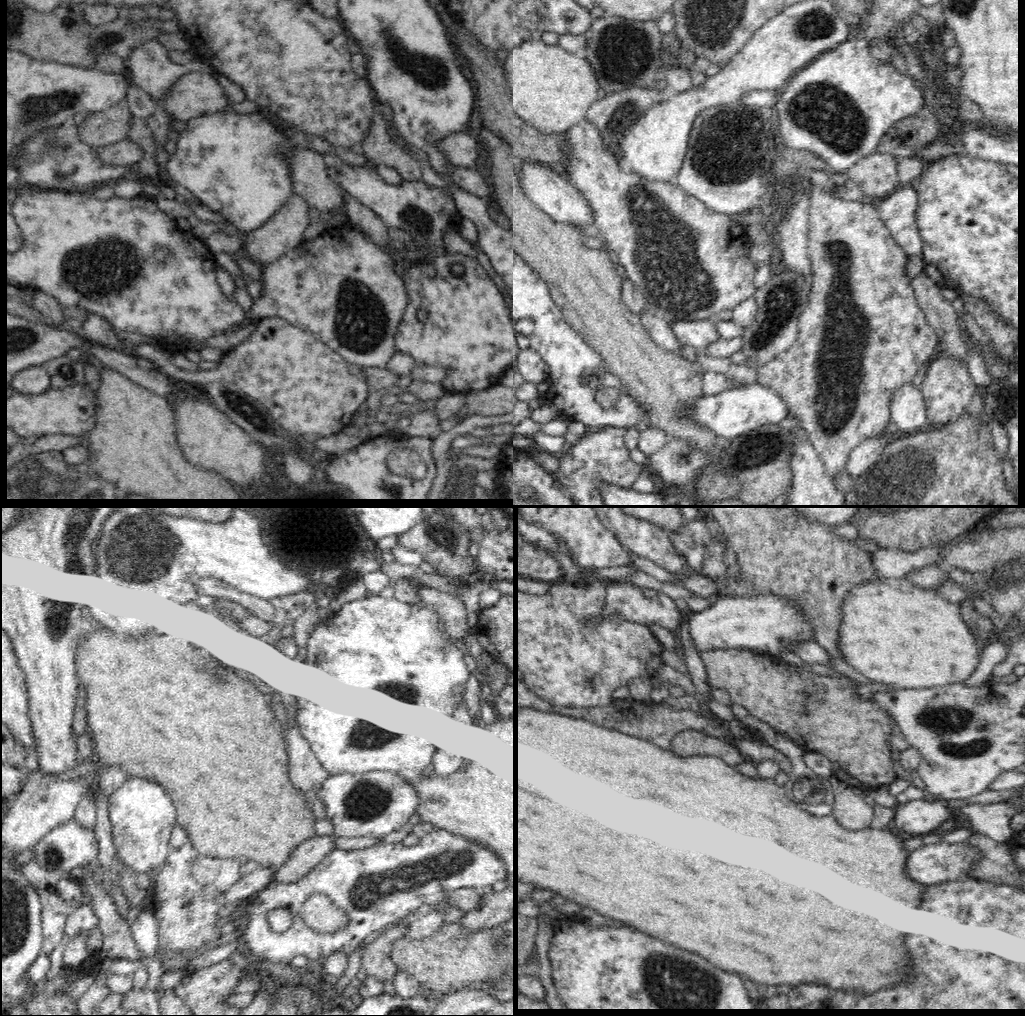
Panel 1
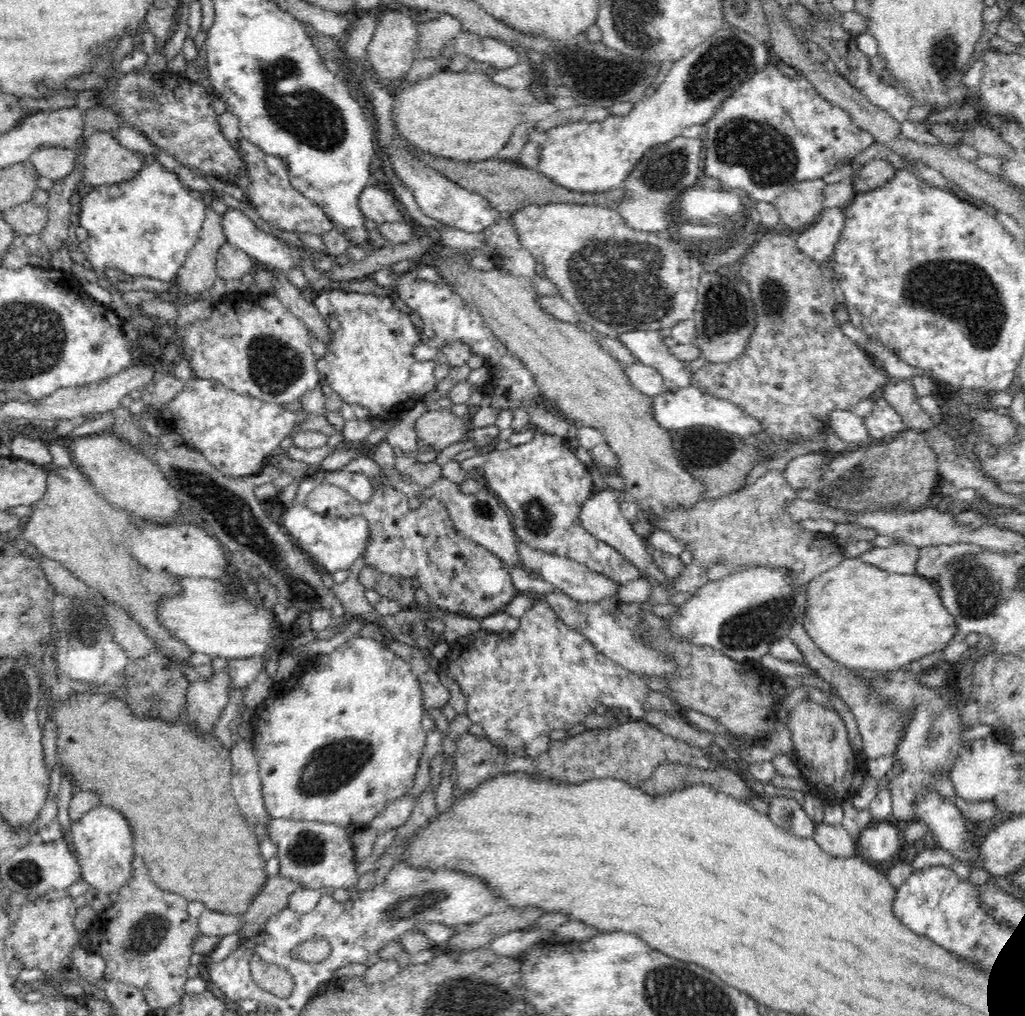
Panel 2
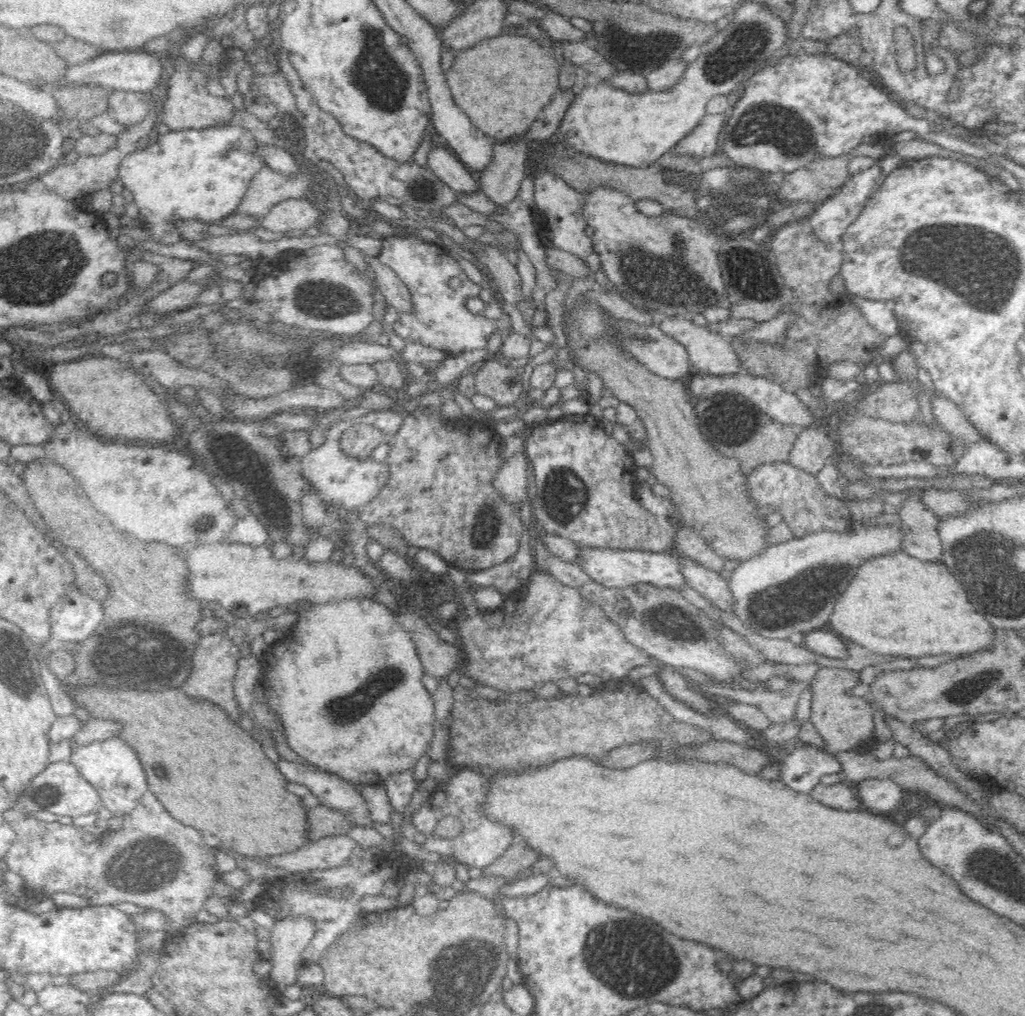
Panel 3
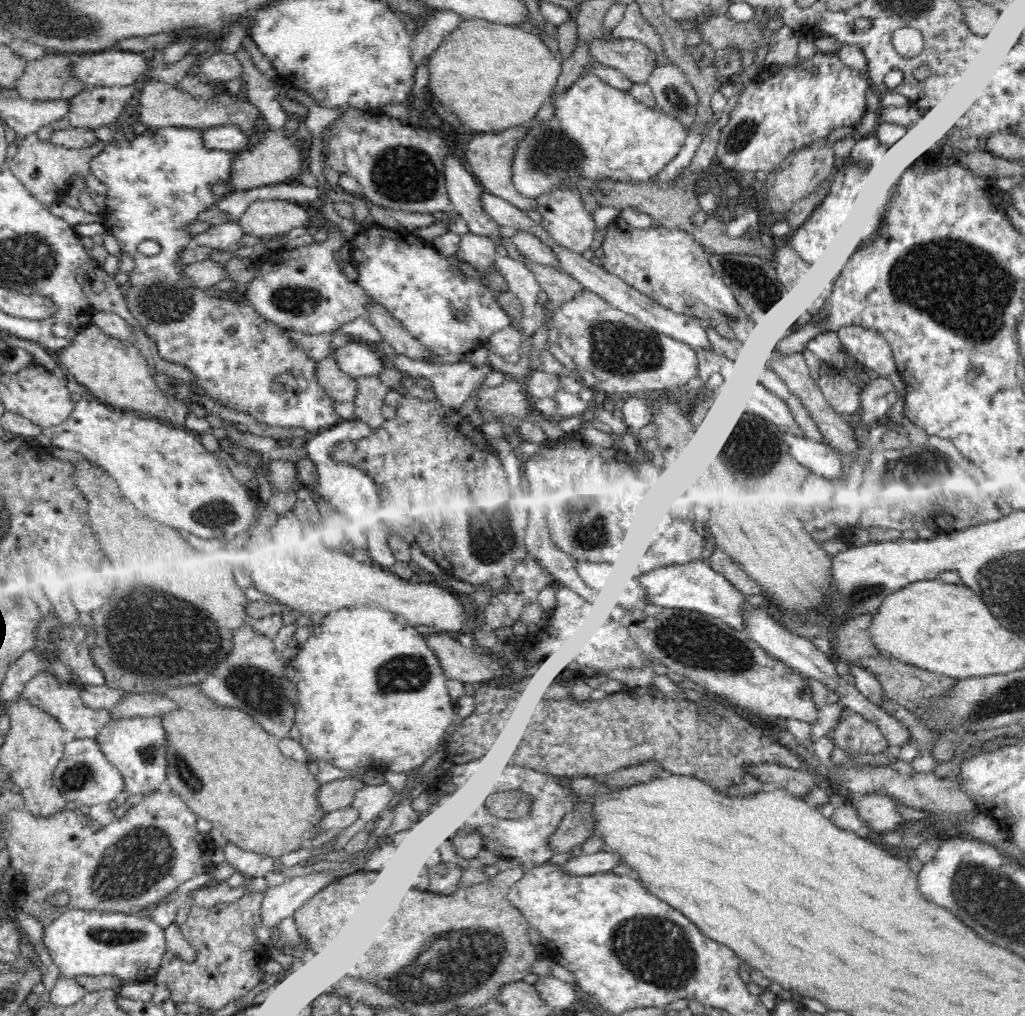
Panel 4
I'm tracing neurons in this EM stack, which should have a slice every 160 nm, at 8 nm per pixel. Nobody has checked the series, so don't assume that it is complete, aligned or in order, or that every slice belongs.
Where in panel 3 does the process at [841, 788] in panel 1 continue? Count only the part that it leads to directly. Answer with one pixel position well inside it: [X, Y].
[839, 797]

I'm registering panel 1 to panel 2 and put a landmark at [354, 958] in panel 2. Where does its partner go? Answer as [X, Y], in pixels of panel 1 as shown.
[419, 896]

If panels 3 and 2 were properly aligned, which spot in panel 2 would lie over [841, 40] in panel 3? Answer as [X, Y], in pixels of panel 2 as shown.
[811, 60]

